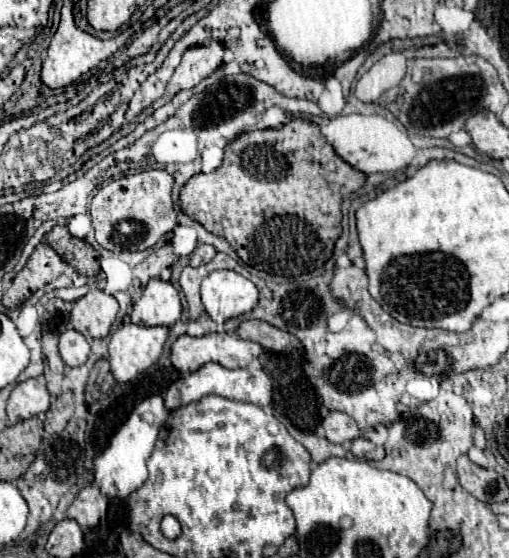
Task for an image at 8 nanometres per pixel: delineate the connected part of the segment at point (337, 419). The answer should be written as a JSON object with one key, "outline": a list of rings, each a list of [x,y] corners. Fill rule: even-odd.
{"outline":[[[329,411],[329,415],[323,419],[323,429],[325,429],[325,437],[331,443],[345,443],[351,439],[359,437],[359,427],[357,423],[341,411]]]}

